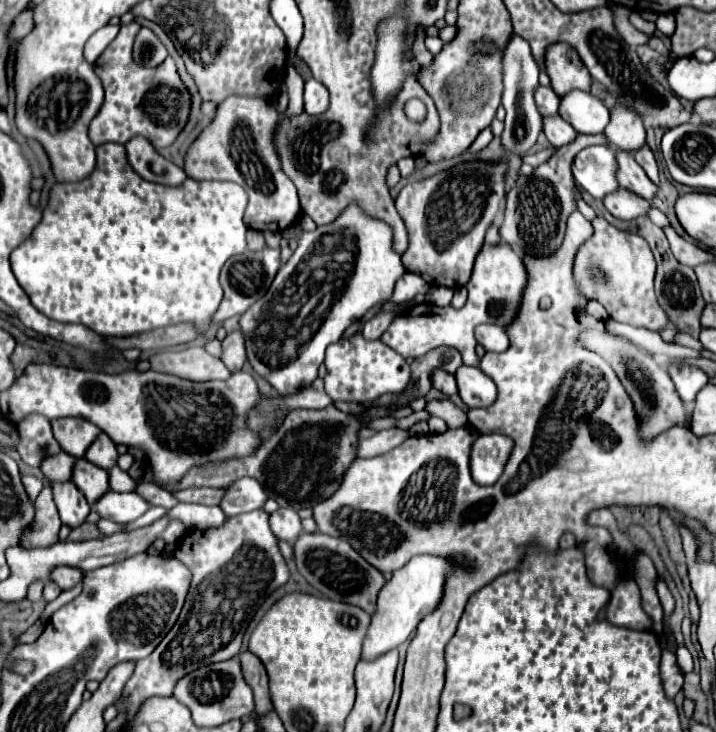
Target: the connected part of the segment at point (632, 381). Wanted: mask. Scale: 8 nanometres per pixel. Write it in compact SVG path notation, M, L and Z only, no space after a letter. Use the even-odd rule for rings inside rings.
M590 329L584 331L580 335L580 343L584 347L588 347L590 351L596 351L598 355L602 355L612 369L616 371L616 375L620 377L620 381L624 383L624 389L628 391L628 397L634 403L634 411L638 417L638 435L640 439L648 441L660 433L664 433L668 427L690 427L690 415L688 409L684 407L682 399L676 395L674 383L670 379L670 375L656 363L656 359L638 349L632 343L626 343L624 339L620 339L618 335L612 335L608 331L600 331L600 329Z

